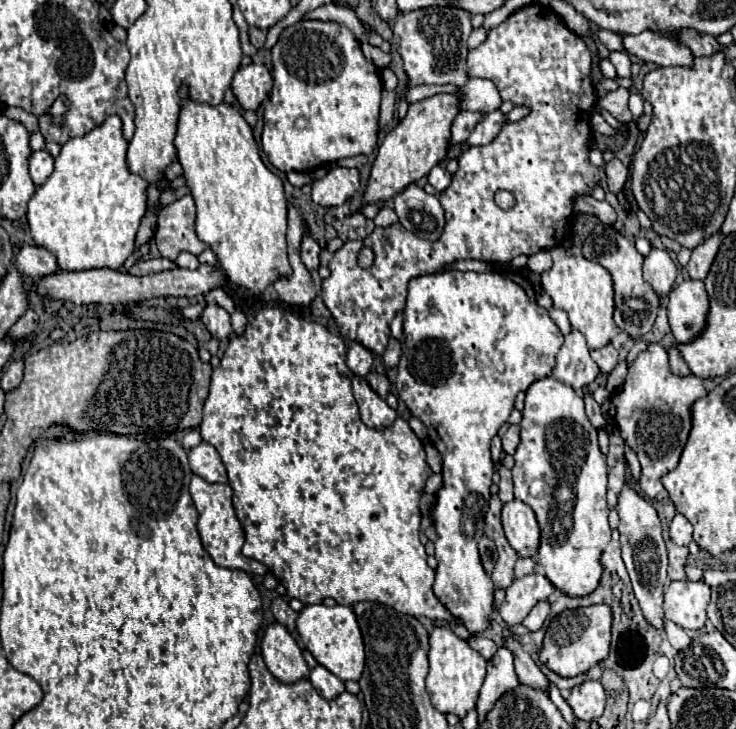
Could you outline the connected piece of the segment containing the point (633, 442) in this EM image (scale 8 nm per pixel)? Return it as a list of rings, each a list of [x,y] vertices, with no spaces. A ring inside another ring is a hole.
[[[649,344],[649,348],[641,352],[629,366],[629,374],[621,392],[611,398],[617,408],[615,422],[619,434],[635,450],[641,462],[639,484],[651,500],[661,502],[667,498],[661,478],[679,464],[691,432],[691,406],[703,396],[707,396],[707,390],[701,378],[695,374],[675,376],[669,370],[667,350],[659,344]]]

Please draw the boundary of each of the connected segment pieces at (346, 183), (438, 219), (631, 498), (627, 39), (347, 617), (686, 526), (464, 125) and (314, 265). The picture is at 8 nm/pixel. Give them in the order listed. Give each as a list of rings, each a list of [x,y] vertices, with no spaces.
[[[333,168],[333,170],[327,172],[325,178],[315,180],[315,182],[311,184],[311,198],[313,198],[315,204],[325,206],[325,208],[329,208],[329,206],[341,206],[341,204],[345,204],[357,190],[359,190],[359,172],[357,172],[357,168]]]
[[[417,184],[407,186],[399,196],[395,196],[395,212],[399,222],[409,232],[415,232],[423,240],[439,240],[445,228],[445,208],[439,198],[427,194]]]
[[[629,482],[623,484],[621,494],[619,494],[619,534],[621,534],[621,556],[627,566],[627,572],[631,576],[631,584],[635,590],[635,596],[641,604],[643,614],[647,616],[649,624],[655,628],[663,628],[663,584],[667,580],[667,548],[661,536],[661,520],[657,516],[657,510],[643,498],[639,496]]]
[[[641,32],[639,36],[623,36],[625,50],[633,56],[637,56],[643,62],[653,62],[657,66],[693,66],[693,52],[665,36],[659,36],[657,32]]]
[[[313,604],[305,606],[299,612],[297,618],[297,632],[305,644],[305,648],[313,654],[313,658],[325,666],[329,672],[345,680],[359,680],[365,668],[365,648],[363,648],[363,636],[355,618],[355,612],[351,606],[325,606],[325,604]]]
[[[675,514],[675,518],[671,520],[671,540],[679,546],[689,546],[689,542],[693,534],[693,526],[689,524],[689,520],[683,514]]]
[[[459,112],[457,118],[451,124],[451,136],[449,136],[449,144],[461,144],[469,138],[471,130],[475,128],[475,124],[481,120],[481,112]]]
[[[305,236],[301,244],[301,260],[309,272],[319,268],[319,254],[321,254],[321,248],[309,236]]]

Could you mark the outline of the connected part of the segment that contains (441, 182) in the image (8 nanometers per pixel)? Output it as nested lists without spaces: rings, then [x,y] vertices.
[[[435,166],[431,172],[429,172],[429,184],[437,190],[437,192],[443,192],[451,186],[451,174],[443,168],[443,166]]]

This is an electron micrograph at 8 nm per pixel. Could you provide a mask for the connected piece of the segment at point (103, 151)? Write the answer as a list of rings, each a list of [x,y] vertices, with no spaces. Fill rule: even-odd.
[[[109,116],[99,128],[87,136],[71,138],[63,144],[61,154],[55,158],[55,170],[49,180],[37,188],[29,200],[27,222],[37,246],[47,248],[57,260],[59,268],[67,272],[111,268],[119,270],[135,250],[135,236],[147,212],[147,180],[133,174],[127,166],[129,142],[123,136],[123,122],[119,116]]]

